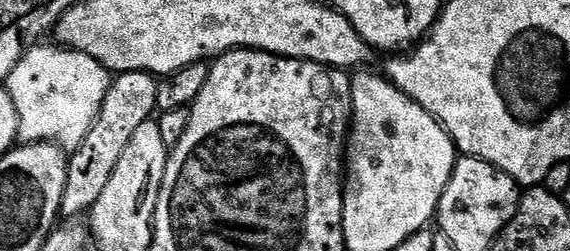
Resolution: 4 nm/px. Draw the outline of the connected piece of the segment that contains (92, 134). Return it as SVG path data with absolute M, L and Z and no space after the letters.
M121 71L109 82L98 117L92 122L82 145L68 155L66 189L62 189L60 206L60 214L65 220L76 221L91 212L98 197L102 197L110 177L114 177L114 168L118 166L122 153L126 153L130 137L134 137L134 132L157 114L157 101L158 79L147 71Z

